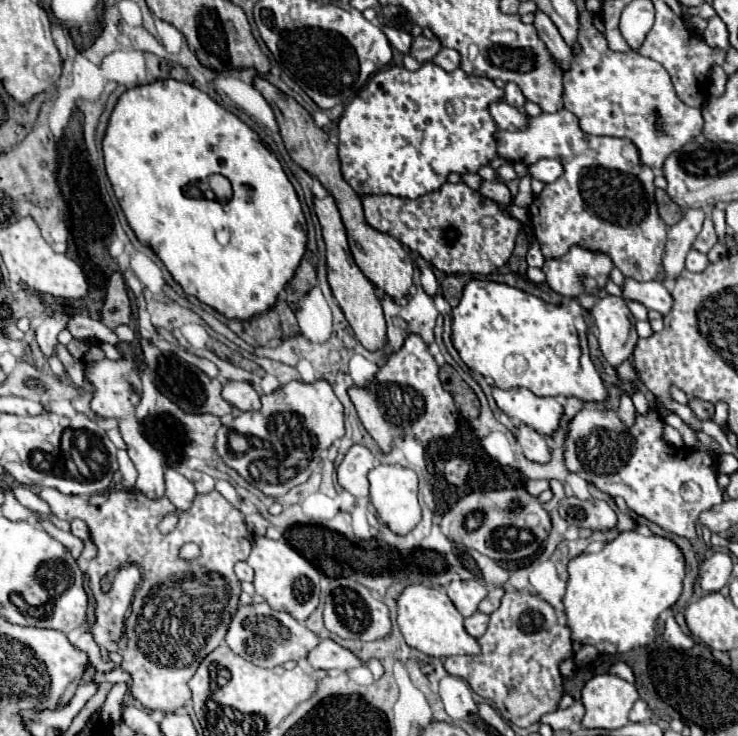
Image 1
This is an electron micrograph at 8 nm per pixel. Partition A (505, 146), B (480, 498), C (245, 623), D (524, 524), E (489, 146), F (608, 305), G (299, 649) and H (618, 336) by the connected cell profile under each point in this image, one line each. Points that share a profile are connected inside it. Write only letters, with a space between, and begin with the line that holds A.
A
B D
C G
E
F H

